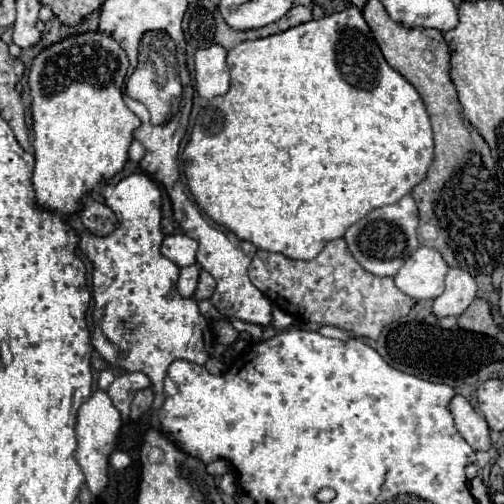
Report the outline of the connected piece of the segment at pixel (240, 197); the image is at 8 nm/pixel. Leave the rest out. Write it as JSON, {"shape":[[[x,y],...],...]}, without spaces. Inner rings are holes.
{"shape":[[[354,4],[346,6],[342,12],[330,14],[322,20],[304,22],[286,32],[258,38],[258,40],[246,40],[238,44],[236,48],[226,51],[226,62],[230,66],[230,78],[232,78],[230,90],[224,96],[212,98],[208,106],[200,110],[194,122],[194,130],[190,134],[190,142],[184,148],[182,160],[184,160],[186,178],[188,178],[188,188],[194,200],[198,202],[198,206],[216,224],[228,228],[240,240],[248,240],[260,250],[278,252],[288,258],[314,260],[322,252],[326,242],[342,238],[352,224],[356,224],[374,208],[396,204],[404,194],[408,194],[418,182],[424,180],[424,174],[428,172],[428,166],[432,162],[432,152],[434,152],[432,128],[430,128],[424,102],[414,90],[414,86],[402,74],[398,74],[394,68],[388,66],[368,24],[362,18],[362,12]]]}

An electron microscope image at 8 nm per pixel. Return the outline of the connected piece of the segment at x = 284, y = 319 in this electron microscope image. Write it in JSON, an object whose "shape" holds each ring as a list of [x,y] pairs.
{"shape":[[[274,308],[274,322],[272,322],[272,324],[274,324],[278,330],[290,328],[290,326],[294,326],[294,322],[296,322],[296,318],[294,318],[292,314],[286,314],[284,310]]]}

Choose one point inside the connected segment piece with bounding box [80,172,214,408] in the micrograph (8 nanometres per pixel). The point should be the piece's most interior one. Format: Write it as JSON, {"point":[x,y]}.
{"point":[133,283]}

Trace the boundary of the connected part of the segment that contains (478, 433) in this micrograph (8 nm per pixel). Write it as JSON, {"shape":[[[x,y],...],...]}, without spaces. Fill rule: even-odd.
{"shape":[[[464,396],[452,398],[450,412],[454,416],[458,432],[474,450],[490,450],[492,448],[490,428],[486,424],[486,420],[470,406],[470,402]]]}

